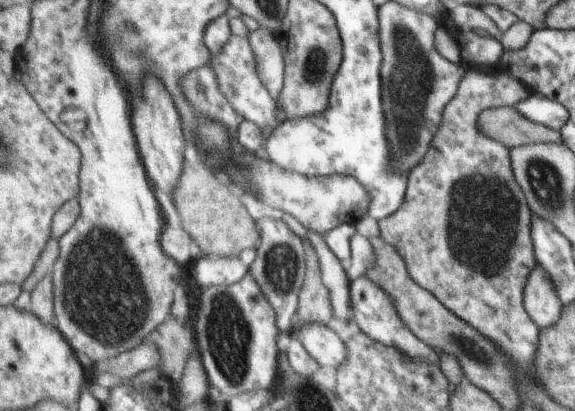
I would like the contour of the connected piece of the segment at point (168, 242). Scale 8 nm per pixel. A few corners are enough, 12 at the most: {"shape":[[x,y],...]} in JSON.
{"shape":[[167,214],[162,248],[181,266],[191,258],[190,234]]}

